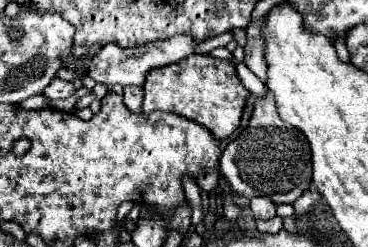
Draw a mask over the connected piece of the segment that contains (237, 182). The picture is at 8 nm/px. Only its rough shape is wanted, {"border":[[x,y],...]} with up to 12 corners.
{"border":[[269,93],[219,169],[245,197],[295,203],[311,151]]}

